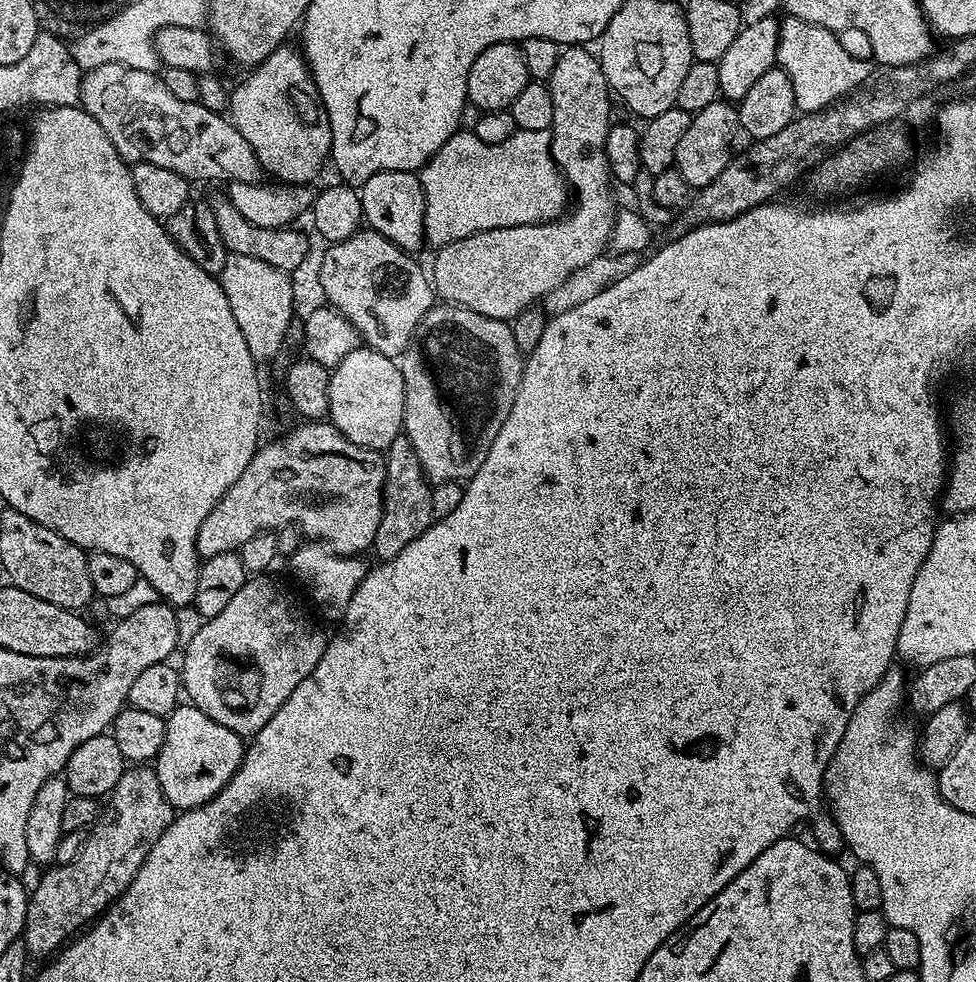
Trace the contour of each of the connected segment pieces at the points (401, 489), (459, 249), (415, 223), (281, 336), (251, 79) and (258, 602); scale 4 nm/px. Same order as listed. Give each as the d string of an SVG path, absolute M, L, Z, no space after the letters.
M401 434L390 442L384 456L384 509L382 522L378 522L378 534L374 534L371 551L376 552L376 560L383 562L390 558L398 558L418 534L422 534L434 523L431 510L431 494L433 485L422 470L422 462L418 462L418 454L414 454L414 446L410 446L408 437Z
M564 46L552 75L546 81L554 98L554 122L551 126L552 156L558 161L569 189L574 190L574 203L570 210L547 224L519 224L503 230L494 229L474 234L467 240L450 242L439 249L432 260L430 279L435 295L441 301L458 304L486 314L486 318L498 318L512 322L520 312L527 312L543 296L548 296L552 288L560 288L583 264L592 264L609 247L612 229L616 227L618 207L611 196L614 181L606 158L606 134L610 127L608 120L608 96L610 89L606 74L600 71L600 62L588 53L584 46Z
M379 172L366 178L358 191L364 211L364 224L371 231L382 234L382 238L390 238L394 246L409 254L419 253L419 248L425 247L424 191L416 172Z
M229 255L218 279L226 294L226 302L230 302L230 310L234 310L234 318L238 318L238 326L242 329L242 335L246 337L246 346L250 346L252 357L258 362L274 359L288 336L288 327L292 324L293 277L266 262L258 262L258 258Z
M281 46L262 61L255 65L252 72L237 88L230 92L230 119L233 126L250 142L258 162L264 167L265 173L276 172L277 181L288 186L295 186L311 181L315 172L320 172L330 160L332 150L332 127L324 105L316 94L316 84L312 80L312 73L302 55L301 49Z
M256 576L247 579L222 613L209 617L190 644L184 647L180 669L186 696L192 692L216 692L216 696L224 696L228 708L240 704L240 712L270 712L274 715L313 672L325 652L327 637L308 617L296 610L268 578Z

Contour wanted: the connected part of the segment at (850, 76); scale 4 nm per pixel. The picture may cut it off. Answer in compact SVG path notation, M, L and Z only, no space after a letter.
M785 15L780 20L780 41L776 63L790 78L790 86L794 86L794 102L801 113L822 112L869 83L868 75L871 74L873 65L867 59L859 60L840 40L843 39L829 28L811 24L797 16Z

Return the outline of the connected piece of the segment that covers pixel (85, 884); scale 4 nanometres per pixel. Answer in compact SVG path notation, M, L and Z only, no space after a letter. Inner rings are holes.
M129 767L118 778L118 786L110 793L111 800L112 808L105 807L85 835L78 858L69 864L49 867L36 889L31 889L22 933L29 957L59 953L81 929L109 911L112 901L127 890L138 874L154 842L172 825L174 809L166 794L162 794L155 767Z

